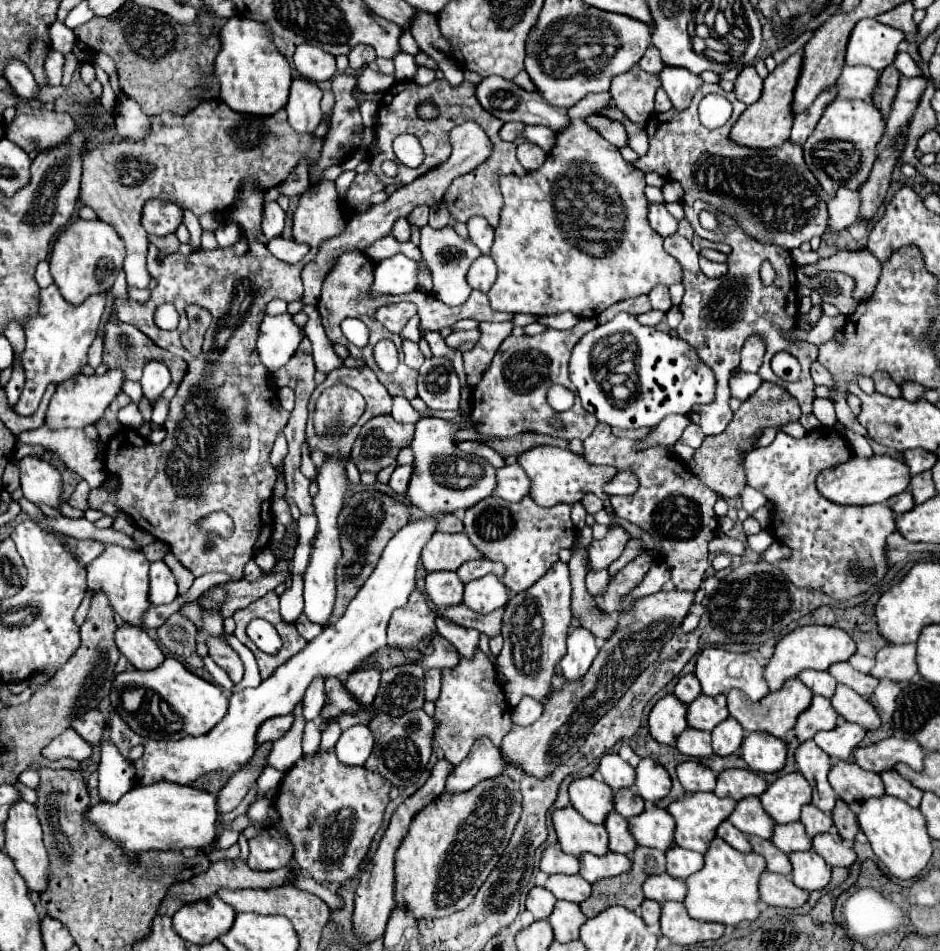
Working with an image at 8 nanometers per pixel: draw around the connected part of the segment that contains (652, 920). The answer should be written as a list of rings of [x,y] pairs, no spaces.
[[[644,900],[644,904],[640,906],[640,916],[648,926],[660,922],[660,912],[662,912],[662,904],[654,900]]]

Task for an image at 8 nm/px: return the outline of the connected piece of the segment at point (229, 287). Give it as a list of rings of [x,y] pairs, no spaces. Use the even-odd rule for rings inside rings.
[[[320,182],[318,186],[312,188],[312,192],[308,190],[303,193],[293,214],[293,240],[310,244],[310,252],[304,256],[304,260],[296,264],[286,264],[282,260],[276,260],[268,252],[268,248],[256,238],[256,230],[260,228],[260,198],[264,198],[262,192],[254,190],[250,184],[244,184],[234,208],[224,212],[226,218],[236,220],[242,228],[242,236],[238,244],[232,248],[198,250],[186,258],[180,254],[170,254],[160,262],[158,248],[150,244],[148,272],[152,278],[158,280],[158,286],[152,290],[146,302],[136,302],[128,298],[128,300],[114,300],[114,306],[112,306],[114,316],[120,322],[128,322],[136,326],[148,338],[152,338],[156,346],[166,348],[168,352],[184,358],[188,362],[188,374],[184,376],[176,396],[170,402],[170,414],[166,420],[166,440],[162,444],[155,445],[148,442],[131,428],[122,430],[120,434],[116,434],[116,438],[108,442],[108,450],[104,458],[106,470],[110,472],[110,476],[118,478],[120,486],[118,486],[118,492],[114,494],[108,494],[104,488],[94,488],[90,492],[90,506],[98,510],[106,500],[110,500],[126,516],[130,516],[138,528],[166,542],[172,554],[180,560],[180,564],[188,568],[194,576],[202,576],[218,570],[218,572],[230,574],[234,580],[240,580],[244,576],[244,564],[270,542],[270,532],[272,532],[270,496],[274,488],[274,468],[268,456],[276,436],[286,426],[290,412],[286,412],[280,406],[278,392],[268,382],[270,372],[264,368],[264,364],[260,364],[260,358],[256,356],[256,336],[260,332],[260,322],[264,318],[266,304],[274,298],[284,298],[288,302],[302,300],[302,290],[304,290],[301,279],[302,268],[316,256],[322,240],[334,238],[346,228],[346,220],[338,210],[338,194],[334,188],[334,182]],[[164,302],[174,304],[180,314],[178,328],[170,332],[160,330],[152,318],[156,306]],[[188,304],[198,304],[200,308],[206,308],[212,314],[212,326],[206,332],[204,348],[198,358],[192,358],[180,344],[180,334],[188,328],[188,318],[186,318]],[[214,510],[224,510],[234,522],[234,532],[228,540],[208,540],[208,534],[198,528],[198,520],[212,514]]]

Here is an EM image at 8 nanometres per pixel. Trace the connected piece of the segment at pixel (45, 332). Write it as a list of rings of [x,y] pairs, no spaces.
[[[52,284],[40,290],[38,314],[26,320],[26,346],[20,354],[20,364],[26,374],[22,396],[16,404],[16,414],[32,416],[38,410],[38,404],[50,384],[60,384],[72,376],[82,374],[82,368],[88,364],[88,348],[96,338],[98,324],[106,306],[106,294],[90,296],[84,304],[68,304],[58,288]]]

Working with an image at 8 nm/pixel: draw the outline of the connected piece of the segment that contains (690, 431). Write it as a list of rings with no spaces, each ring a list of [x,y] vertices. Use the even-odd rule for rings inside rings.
[[[688,424],[686,430],[684,430],[684,434],[680,436],[680,442],[686,444],[686,446],[692,446],[696,450],[696,448],[700,448],[700,444],[702,444],[704,438],[706,438],[704,432],[696,424]]]

